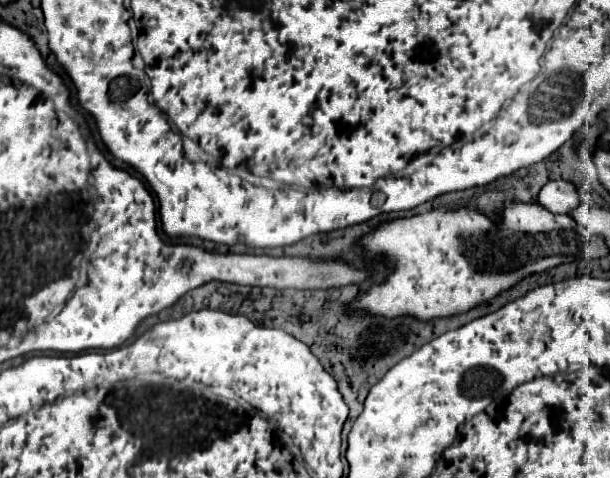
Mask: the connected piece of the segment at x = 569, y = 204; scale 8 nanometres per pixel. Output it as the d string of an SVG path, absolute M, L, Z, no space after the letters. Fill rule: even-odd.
M549 180L537 200L551 212L571 214L571 210L579 206L579 190L567 180Z

